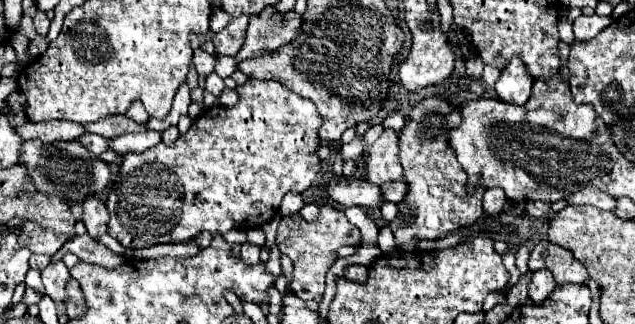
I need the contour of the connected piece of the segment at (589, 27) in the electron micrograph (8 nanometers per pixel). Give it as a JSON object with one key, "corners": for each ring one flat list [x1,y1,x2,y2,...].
{"corners":[[579,16,573,22,573,32,575,32,575,40,591,40,597,32,601,32,611,20,605,16]]}

